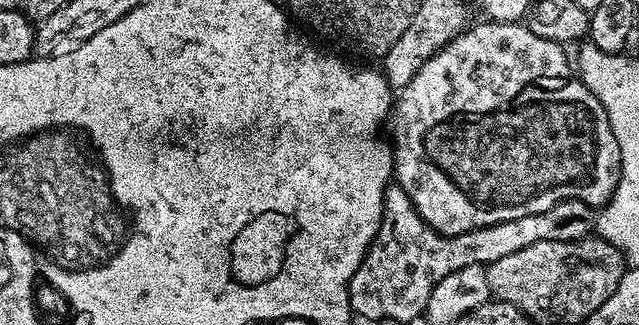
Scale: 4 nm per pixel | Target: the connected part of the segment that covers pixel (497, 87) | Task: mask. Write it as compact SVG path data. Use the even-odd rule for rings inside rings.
M523 22L482 23L476 28L468 27L440 52L435 52L433 58L426 60L421 70L417 70L417 74L413 74L411 81L398 93L389 116L389 128L391 124L389 143L393 153L394 183L399 184L401 190L409 196L417 214L426 224L442 236L456 236L501 222L513 222L513 218L529 218L529 214L541 214L566 200L580 200L595 210L604 207L619 185L621 154L617 138L613 134L613 126L603 109L603 103L583 85L583 81L573 71L572 61L570 64L566 54L563 53L566 52L564 45L549 42L533 34L533 30L529 30Z

